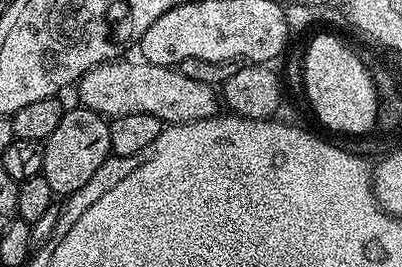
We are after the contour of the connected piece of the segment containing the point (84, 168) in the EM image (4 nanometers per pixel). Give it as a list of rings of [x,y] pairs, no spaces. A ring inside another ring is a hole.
[[[84,107],[70,108],[59,119],[59,127],[51,131],[51,135],[43,144],[43,167],[41,176],[51,183],[51,191],[55,195],[68,195],[79,191],[95,171],[99,171],[101,164],[111,155],[111,135],[109,134],[109,121],[100,113],[92,113]]]

